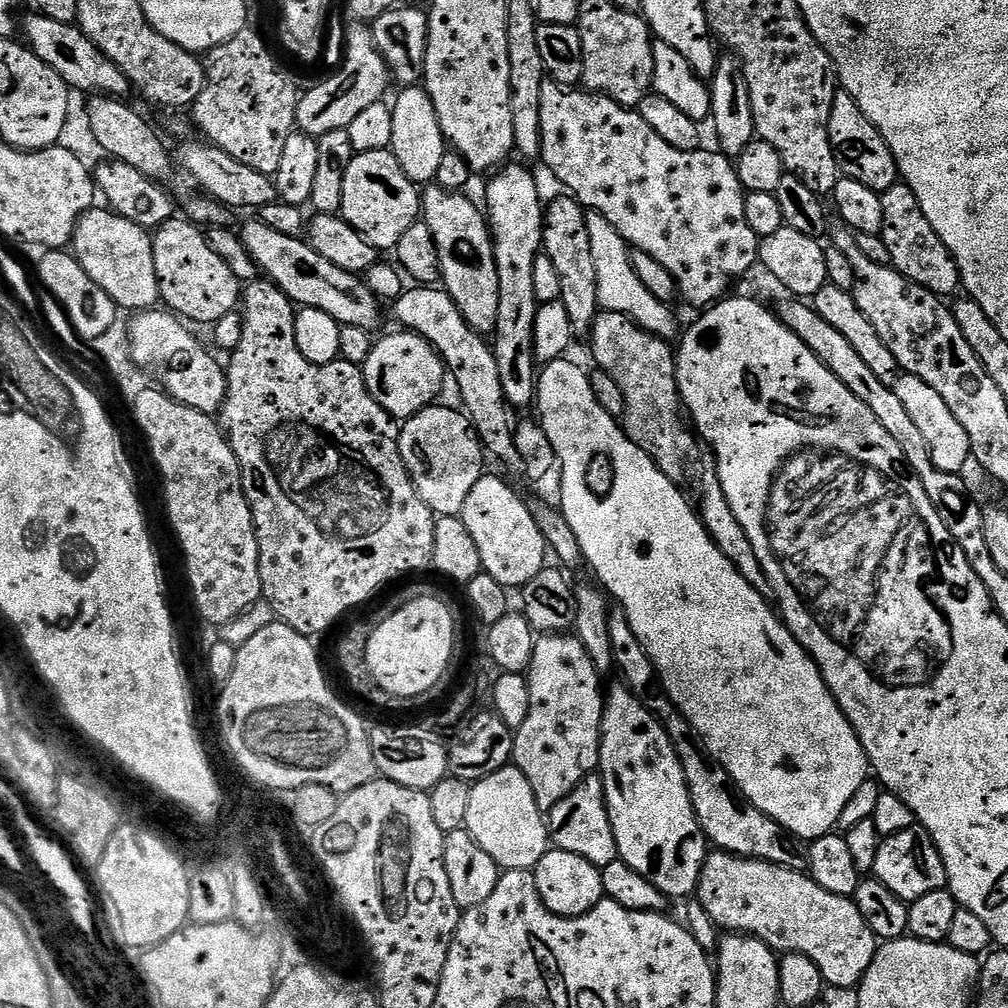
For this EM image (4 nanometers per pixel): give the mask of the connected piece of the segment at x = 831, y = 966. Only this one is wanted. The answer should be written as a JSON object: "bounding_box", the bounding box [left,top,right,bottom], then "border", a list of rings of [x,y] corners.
{"bounding_box":[694,851,878,988],"border":[[[709,851],[694,896],[704,907],[706,914],[710,914],[717,929],[727,930],[732,934],[756,936],[777,954],[806,954],[806,958],[810,958],[810,962],[818,966],[825,981],[834,988],[856,988],[878,947],[876,935],[870,930],[870,926],[866,926],[855,899],[830,894],[822,890],[822,886],[815,884],[811,875],[765,860],[747,860],[744,856],[732,856],[728,852]]]}

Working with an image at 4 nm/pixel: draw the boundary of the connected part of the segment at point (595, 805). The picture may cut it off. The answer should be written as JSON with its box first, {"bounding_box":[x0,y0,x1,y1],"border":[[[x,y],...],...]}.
{"bounding_box":[546,774,618,869],"border":[[[589,774],[575,788],[547,813],[546,823],[550,844],[553,849],[578,854],[578,858],[586,858],[595,868],[601,869],[610,866],[610,862],[618,859],[614,830],[610,826],[608,807],[604,801],[604,782],[599,775]]]}

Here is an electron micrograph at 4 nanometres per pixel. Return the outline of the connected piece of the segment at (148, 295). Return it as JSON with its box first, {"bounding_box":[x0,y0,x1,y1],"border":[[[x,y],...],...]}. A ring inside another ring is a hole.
{"bounding_box":[70,206,161,314],"border":[[[93,206],[76,223],[76,234],[72,237],[70,248],[86,274],[113,299],[120,310],[133,308],[133,313],[139,314],[155,309],[161,303],[149,229],[130,222],[130,218],[122,218],[107,207]]]}

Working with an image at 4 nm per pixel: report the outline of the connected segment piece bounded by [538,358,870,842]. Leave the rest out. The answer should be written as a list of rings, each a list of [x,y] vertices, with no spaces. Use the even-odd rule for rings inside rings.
[[[561,358],[550,364],[543,365],[538,376],[538,408],[540,415],[538,421],[544,428],[546,437],[553,446],[554,454],[558,461],[558,475],[560,474],[560,501],[558,507],[564,513],[564,520],[570,522],[570,530],[574,530],[574,538],[578,538],[578,546],[582,546],[587,567],[596,571],[596,576],[601,580],[603,591],[619,607],[623,608],[628,616],[630,626],[634,634],[638,634],[638,642],[646,650],[650,662],[656,668],[656,674],[663,691],[673,704],[680,709],[680,713],[698,730],[706,750],[719,764],[730,774],[730,778],[736,783],[737,788],[749,802],[758,810],[762,810],[774,822],[778,822],[786,830],[790,830],[795,836],[801,836],[803,840],[813,841],[820,836],[829,835],[836,828],[838,814],[842,814],[846,802],[854,798],[858,786],[869,779],[870,765],[868,755],[864,753],[862,742],[858,734],[852,729],[852,724],[846,718],[846,714],[838,706],[838,702],[830,694],[826,682],[822,678],[820,668],[812,660],[812,656],[794,638],[794,634],[784,625],[783,619],[778,615],[777,609],[718,550],[716,543],[710,538],[710,534],[704,529],[704,523],[700,521],[697,509],[688,505],[686,497],[680,493],[681,489],[666,474],[662,474],[653,460],[643,452],[625,434],[623,427],[600,405],[588,376],[576,364],[571,364],[570,359]]]

